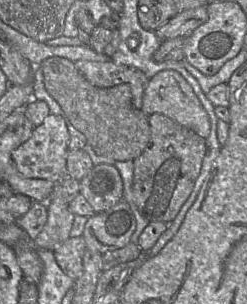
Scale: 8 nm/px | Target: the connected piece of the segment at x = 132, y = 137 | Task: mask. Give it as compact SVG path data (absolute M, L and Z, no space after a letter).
M63 57L47 58L39 68L46 91L60 105L72 125L85 135L96 154L116 161L133 161L148 146L148 116L134 108L129 84L98 88L78 71L73 61Z

